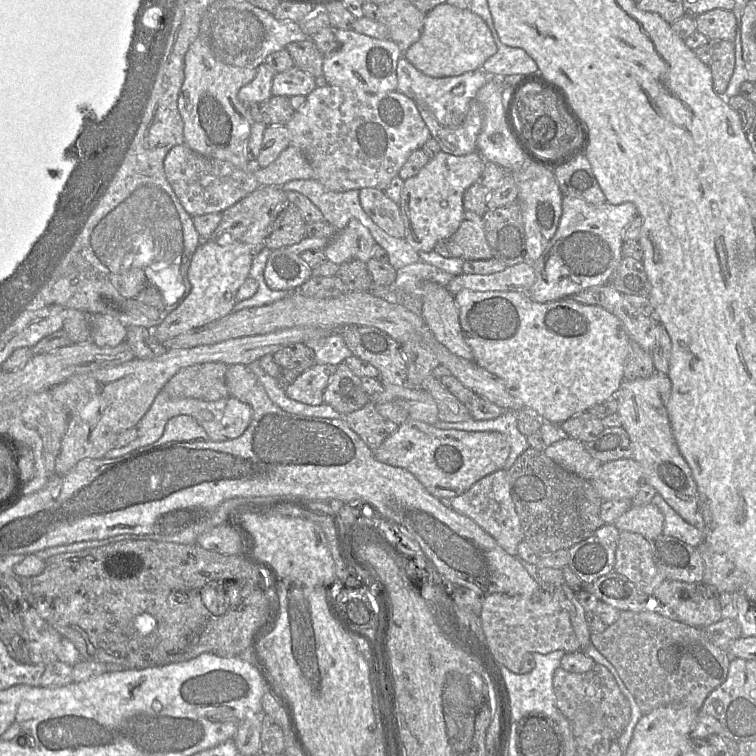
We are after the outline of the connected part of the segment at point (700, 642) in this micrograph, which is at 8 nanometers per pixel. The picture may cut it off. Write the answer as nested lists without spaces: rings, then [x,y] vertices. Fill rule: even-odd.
[[[620,611],[618,620],[602,633],[591,633],[591,644],[615,668],[643,715],[670,705],[685,705],[699,711],[709,694],[727,678],[730,655],[714,645],[702,628],[670,620],[655,611]]]

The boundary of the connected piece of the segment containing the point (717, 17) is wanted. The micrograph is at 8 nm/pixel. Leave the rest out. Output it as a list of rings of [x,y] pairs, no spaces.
[[[713,9],[695,17],[696,31],[710,41],[735,40],[736,18],[731,10]]]

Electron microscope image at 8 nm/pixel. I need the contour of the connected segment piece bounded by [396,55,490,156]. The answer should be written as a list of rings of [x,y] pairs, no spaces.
[[[403,55],[396,68],[396,91],[410,98],[416,105],[442,152],[454,156],[477,152],[476,141],[482,126],[482,108],[475,97],[478,90],[489,80],[483,69],[458,76],[432,78],[417,70]]]

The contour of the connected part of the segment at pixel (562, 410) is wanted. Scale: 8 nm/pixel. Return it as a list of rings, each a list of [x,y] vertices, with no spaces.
[[[463,289],[455,296],[455,301],[459,312],[459,322],[466,344],[473,353],[473,361],[481,368],[496,375],[504,382],[509,393],[520,399],[524,408],[531,408],[548,422],[561,424],[572,416],[588,410],[590,407],[602,403],[614,397],[623,381],[625,361],[629,354],[630,338],[623,323],[606,309],[597,305],[586,305],[576,302],[570,298],[556,300],[546,303],[538,303],[531,300],[528,294],[504,291],[472,291]]]

